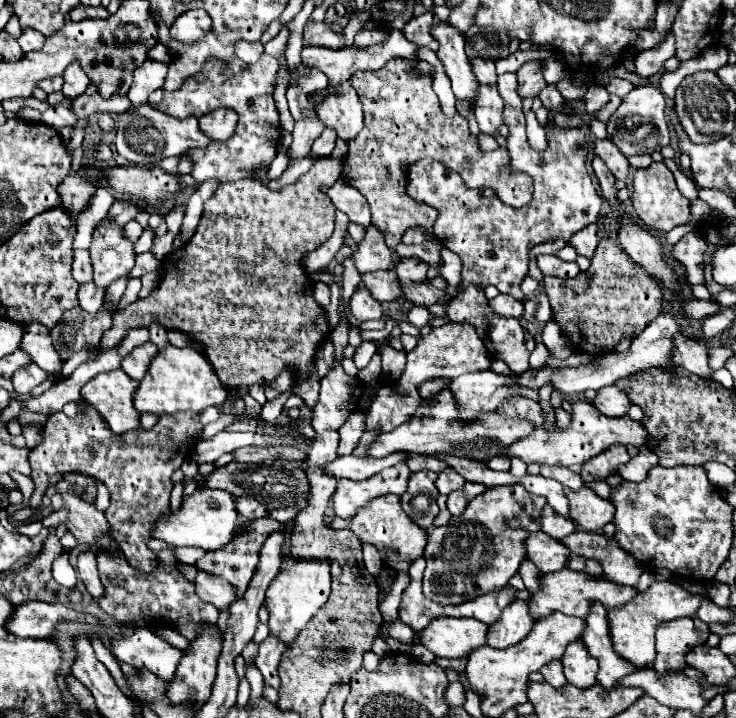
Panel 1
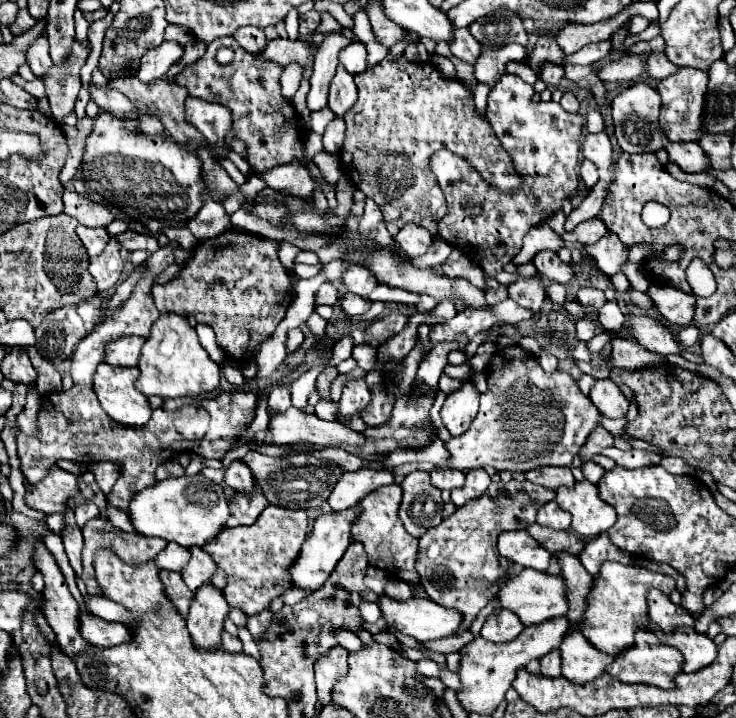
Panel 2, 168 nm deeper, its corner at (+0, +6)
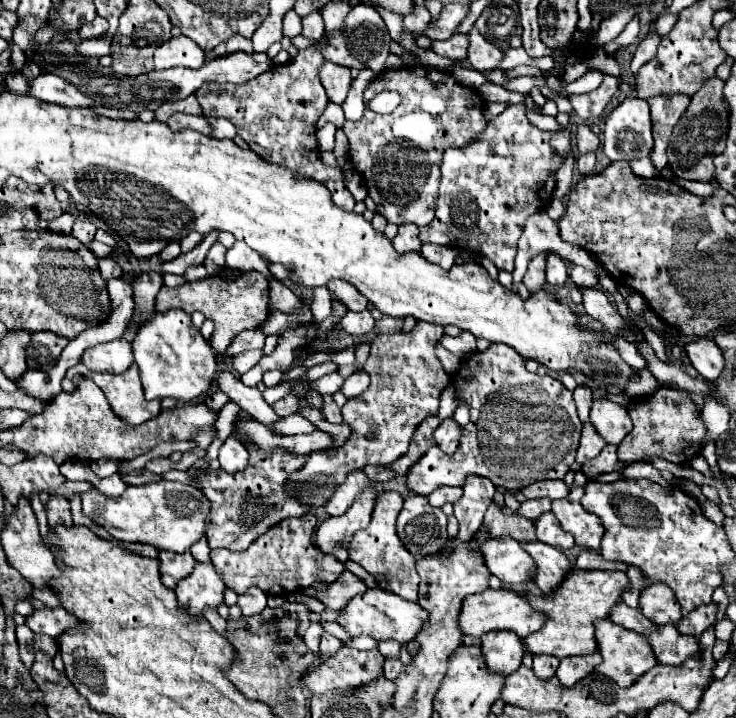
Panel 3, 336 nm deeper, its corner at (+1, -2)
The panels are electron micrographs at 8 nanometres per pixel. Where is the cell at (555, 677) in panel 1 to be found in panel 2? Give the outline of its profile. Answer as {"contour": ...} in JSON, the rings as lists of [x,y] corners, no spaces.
{"contour":[[[558,649],[550,651],[548,655],[544,655],[544,657],[540,659],[542,675],[544,675],[544,677],[560,677],[560,675],[562,675],[560,663],[562,663],[562,661],[560,661],[560,651],[558,651]]]}

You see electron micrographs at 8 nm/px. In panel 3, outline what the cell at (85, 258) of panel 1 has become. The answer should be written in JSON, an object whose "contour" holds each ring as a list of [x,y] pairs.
{"contour":[[[75,219],[71,235],[77,237],[83,245],[87,245],[87,243],[91,243],[93,237],[95,237],[95,225],[93,225],[91,221],[87,221],[87,219]]]}

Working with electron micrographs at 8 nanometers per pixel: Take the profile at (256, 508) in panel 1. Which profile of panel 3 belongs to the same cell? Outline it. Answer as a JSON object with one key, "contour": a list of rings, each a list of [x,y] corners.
{"contour":[[[229,435],[219,449],[219,463],[225,471],[241,471],[247,467],[247,449],[239,443],[239,439]]]}

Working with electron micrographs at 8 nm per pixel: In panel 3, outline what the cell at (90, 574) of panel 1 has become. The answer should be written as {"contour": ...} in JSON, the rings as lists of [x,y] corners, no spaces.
{"contour":[[[53,493],[49,497],[47,505],[45,505],[45,513],[47,513],[47,521],[49,521],[51,527],[55,527],[59,521],[65,523],[67,527],[73,525],[73,521],[71,521],[71,507],[69,507],[67,497],[63,497],[63,495],[55,495]]]}

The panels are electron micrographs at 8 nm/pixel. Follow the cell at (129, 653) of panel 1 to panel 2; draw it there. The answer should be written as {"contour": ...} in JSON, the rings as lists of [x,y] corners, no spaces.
{"contour":[[[80,613],[80,633],[84,639],[88,639],[92,645],[106,649],[120,643],[128,643],[130,629],[122,623],[108,623],[100,617]]]}

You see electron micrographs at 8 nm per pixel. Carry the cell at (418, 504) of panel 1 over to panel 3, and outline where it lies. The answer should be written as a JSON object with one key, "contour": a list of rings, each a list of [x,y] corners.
{"contour":[[[409,495],[397,519],[397,535],[411,555],[427,557],[449,539],[447,517],[441,509],[431,507],[427,497]]]}

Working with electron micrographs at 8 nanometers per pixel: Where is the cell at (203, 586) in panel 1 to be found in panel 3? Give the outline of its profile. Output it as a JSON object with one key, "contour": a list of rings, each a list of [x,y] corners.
{"contour":[[[159,551],[159,571],[161,571],[161,581],[169,589],[175,589],[177,581],[191,575],[195,567],[195,559],[189,551],[185,553],[173,553],[173,551]]]}

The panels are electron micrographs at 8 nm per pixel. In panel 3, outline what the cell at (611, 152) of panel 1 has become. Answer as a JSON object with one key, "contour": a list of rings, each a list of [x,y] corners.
{"contour":[[[579,125],[577,127],[575,143],[577,143],[579,153],[587,153],[587,151],[597,151],[599,149],[599,137],[587,125]]]}

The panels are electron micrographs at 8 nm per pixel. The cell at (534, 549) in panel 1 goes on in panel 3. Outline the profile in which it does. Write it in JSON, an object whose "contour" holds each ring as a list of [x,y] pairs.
{"contour":[[[511,535],[487,539],[483,543],[471,539],[467,541],[467,547],[471,547],[471,551],[479,551],[491,575],[499,577],[505,583],[513,583],[513,585],[523,583],[531,579],[535,571],[535,563],[531,555],[527,555],[521,549],[519,541],[511,539]]]}

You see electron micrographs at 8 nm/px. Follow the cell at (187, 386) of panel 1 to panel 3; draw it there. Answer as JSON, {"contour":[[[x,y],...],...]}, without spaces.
{"contour":[[[169,309],[165,313],[155,313],[155,319],[139,325],[131,347],[147,399],[173,397],[181,403],[189,403],[207,393],[215,379],[217,353],[185,311]]]}

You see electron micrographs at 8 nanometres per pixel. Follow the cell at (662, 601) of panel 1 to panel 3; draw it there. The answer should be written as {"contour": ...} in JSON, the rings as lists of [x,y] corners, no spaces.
{"contour":[[[571,569],[571,575],[563,579],[563,583],[549,595],[533,595],[533,593],[519,593],[523,595],[535,611],[541,611],[545,619],[545,627],[537,633],[531,633],[523,639],[523,645],[531,653],[549,653],[557,655],[559,659],[569,655],[589,655],[597,651],[595,643],[595,619],[605,619],[609,609],[621,601],[621,593],[625,591],[629,579],[621,571],[579,571]]]}

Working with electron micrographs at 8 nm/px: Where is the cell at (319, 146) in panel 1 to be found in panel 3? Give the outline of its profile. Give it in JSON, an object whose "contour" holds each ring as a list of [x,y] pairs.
{"contour":[[[327,103],[327,107],[325,107],[325,111],[323,111],[323,115],[319,117],[319,121],[317,121],[317,127],[321,129],[325,123],[333,123],[337,129],[341,129],[343,127],[343,123],[345,123],[345,115],[343,115],[343,109],[339,107],[339,105],[335,105],[335,103]]]}

